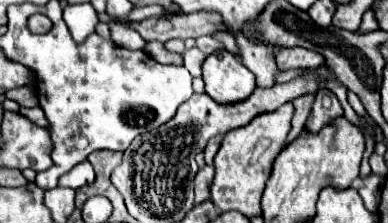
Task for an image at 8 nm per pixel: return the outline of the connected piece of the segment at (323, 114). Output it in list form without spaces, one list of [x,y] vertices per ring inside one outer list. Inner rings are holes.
[[[324,90],[324,92],[318,92],[318,94],[314,96],[312,108],[310,108],[310,116],[308,116],[304,128],[306,128],[308,132],[312,132],[312,134],[318,134],[324,126],[332,124],[332,122],[334,122],[336,118],[340,118],[340,116],[344,116],[344,110],[342,110],[338,98],[336,98],[332,92]],[[324,96],[328,96],[328,98],[332,100],[332,106],[330,106],[330,108],[322,108],[322,98],[324,98]]]

